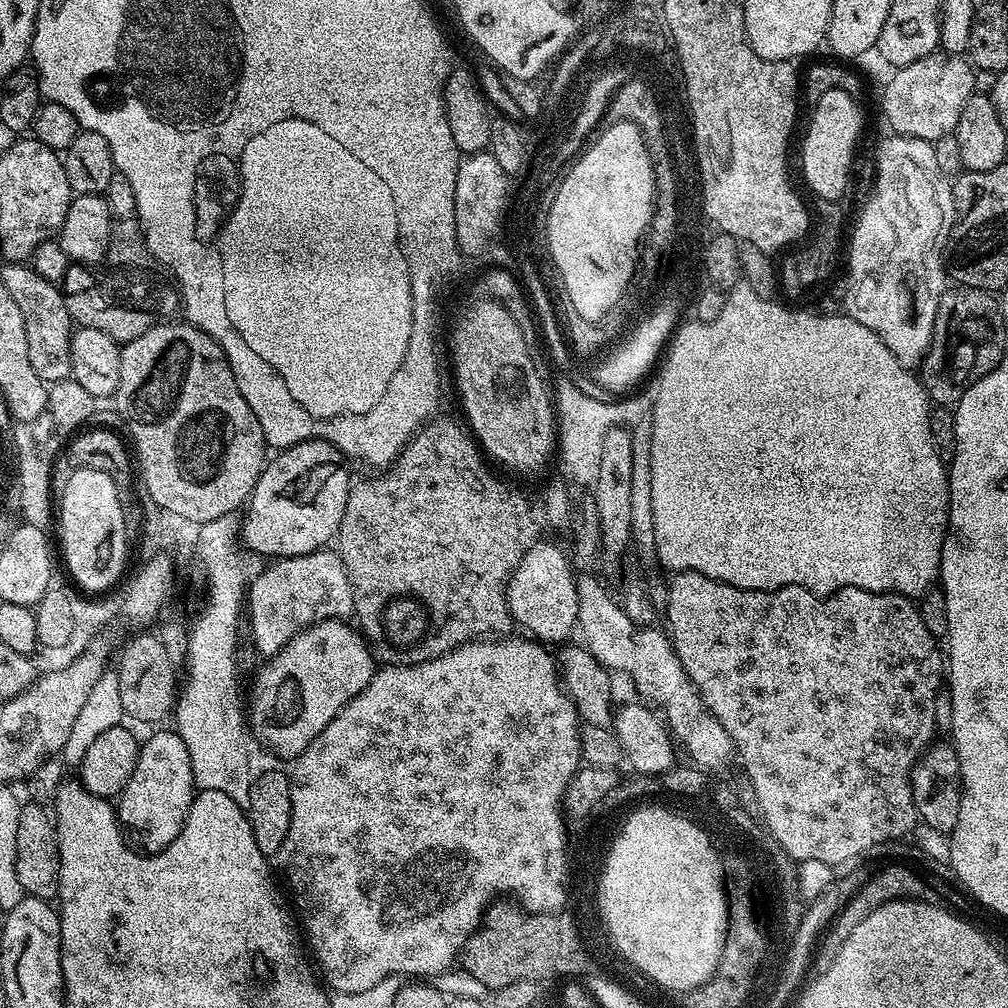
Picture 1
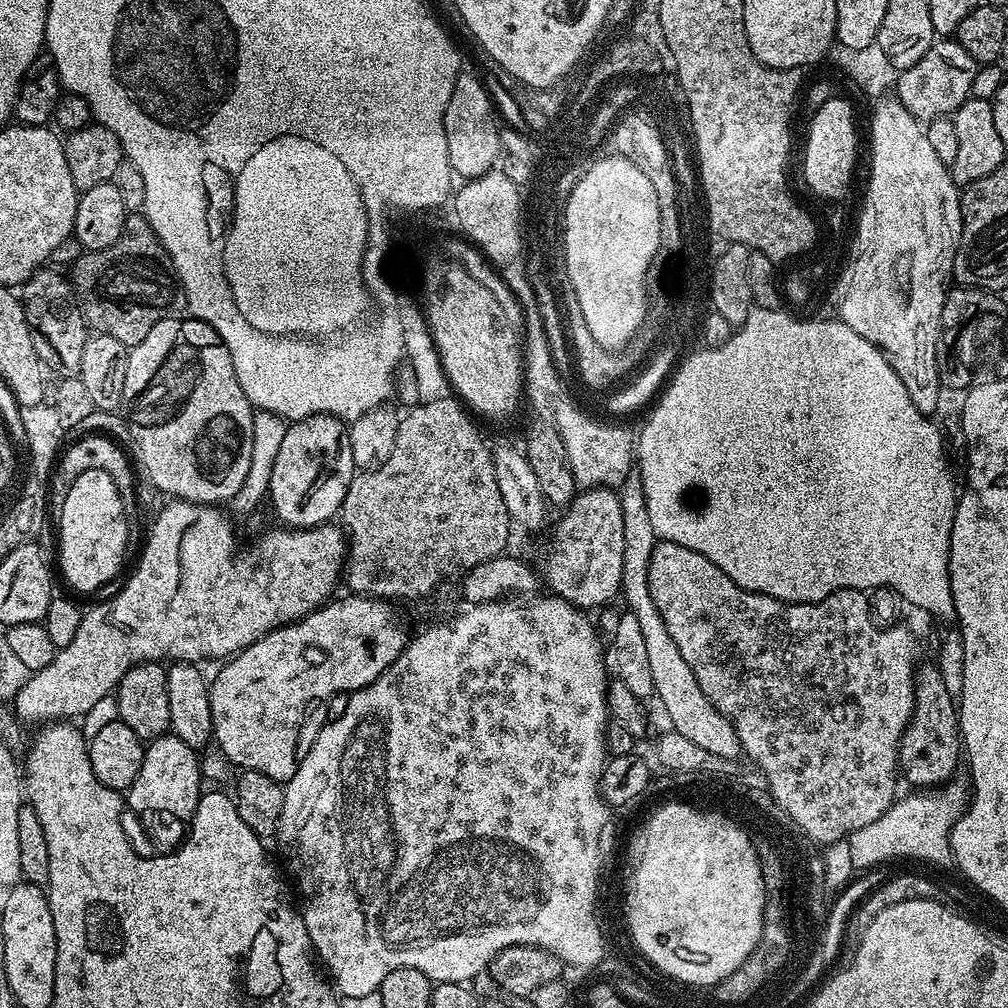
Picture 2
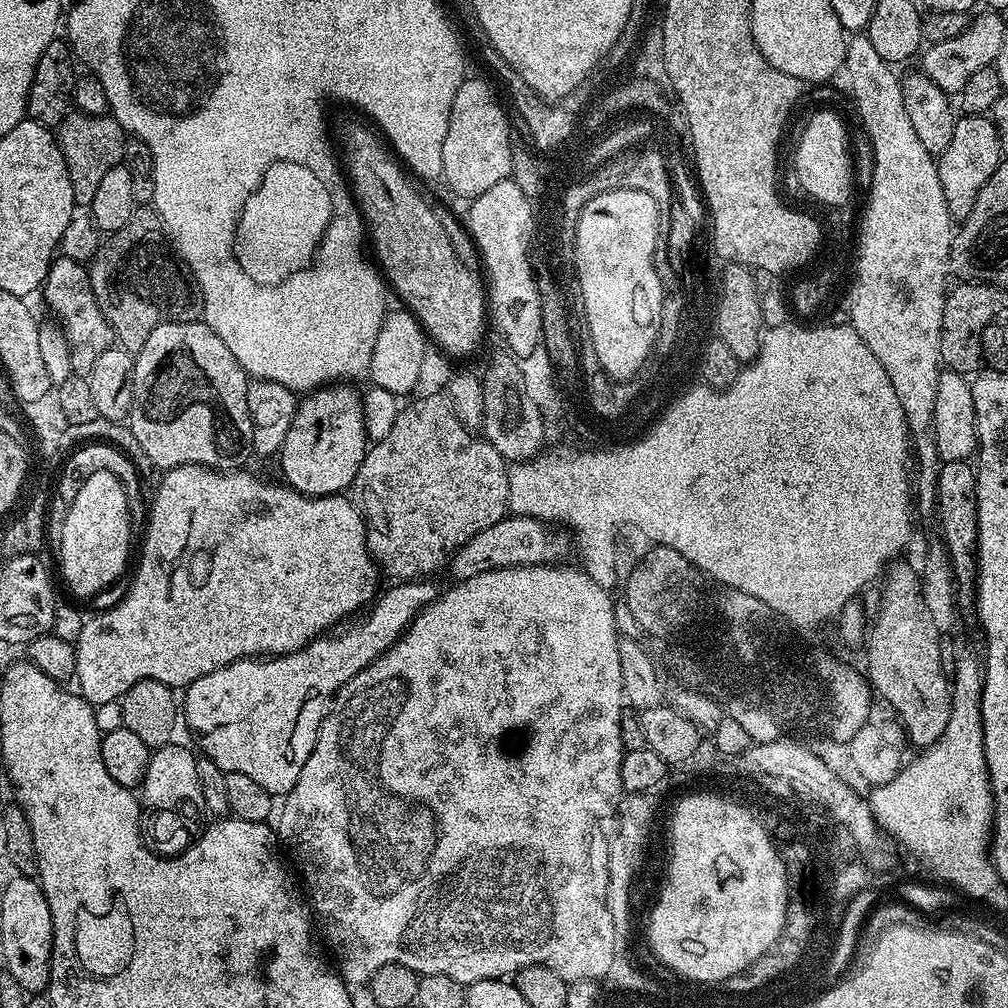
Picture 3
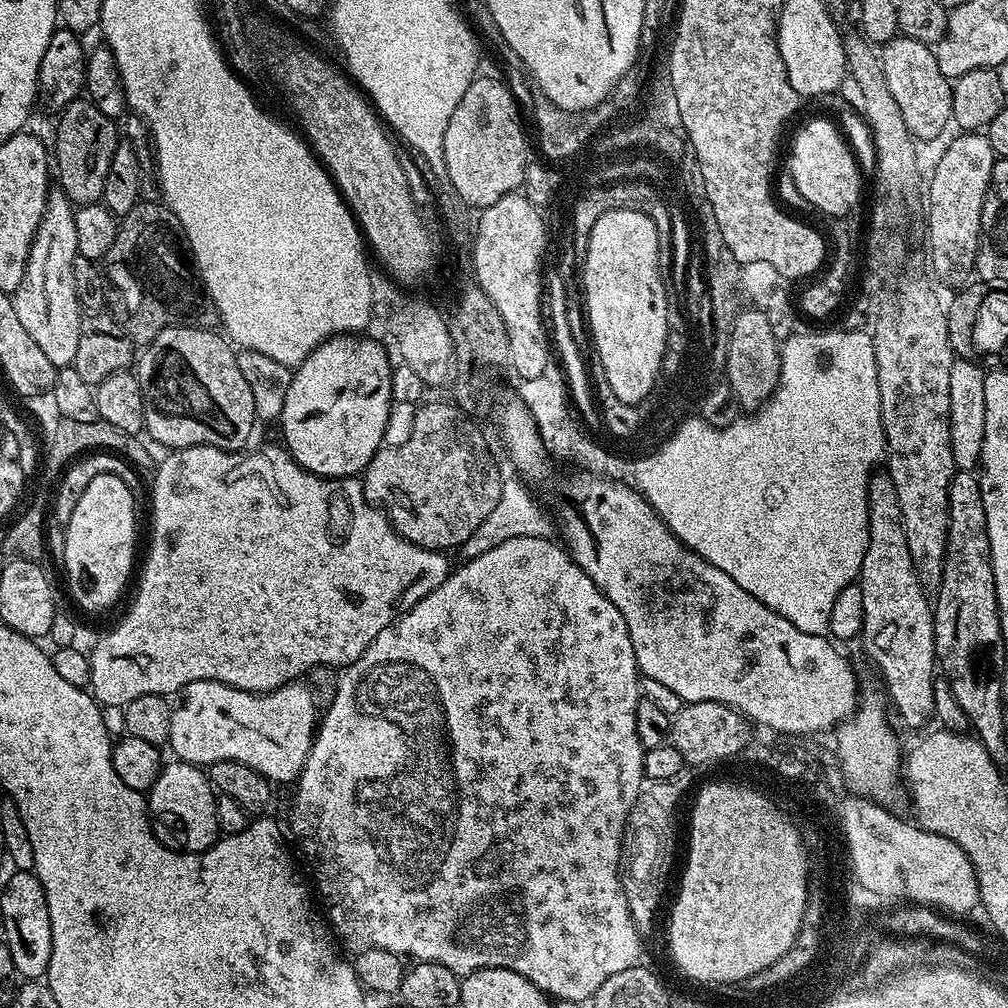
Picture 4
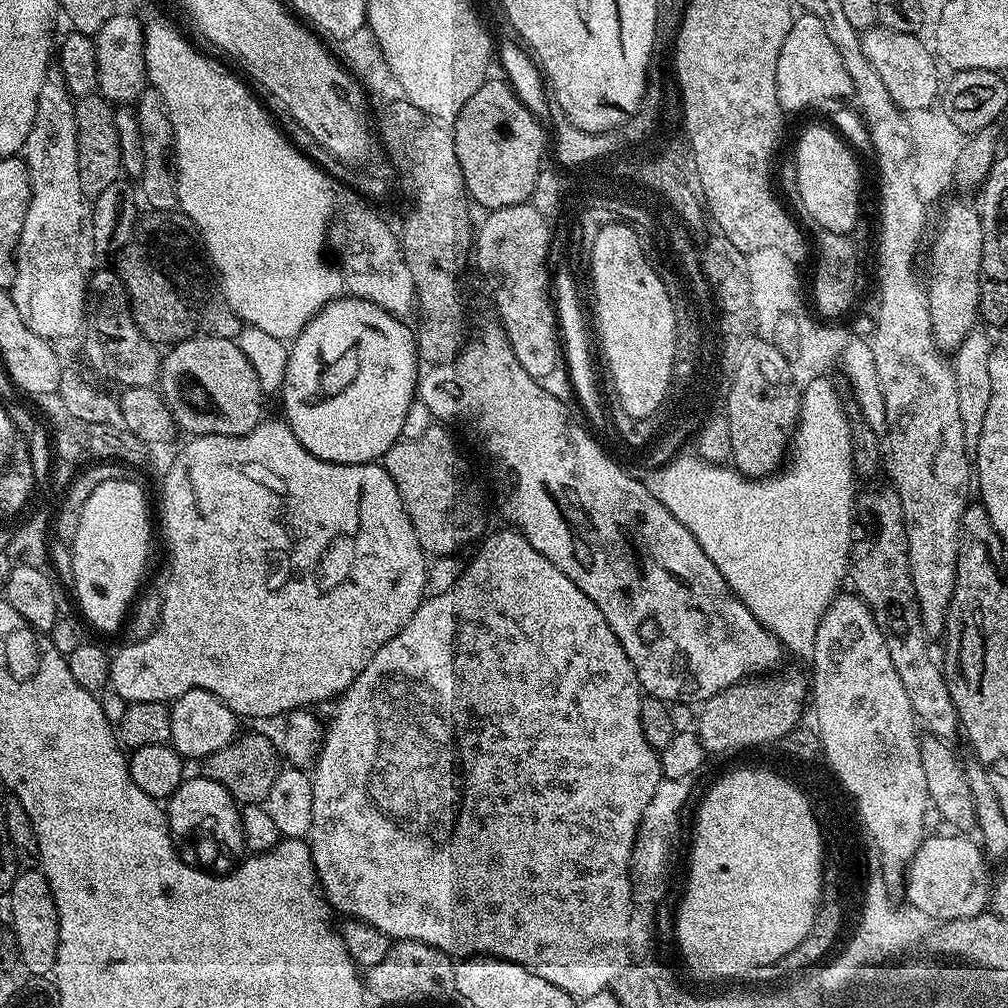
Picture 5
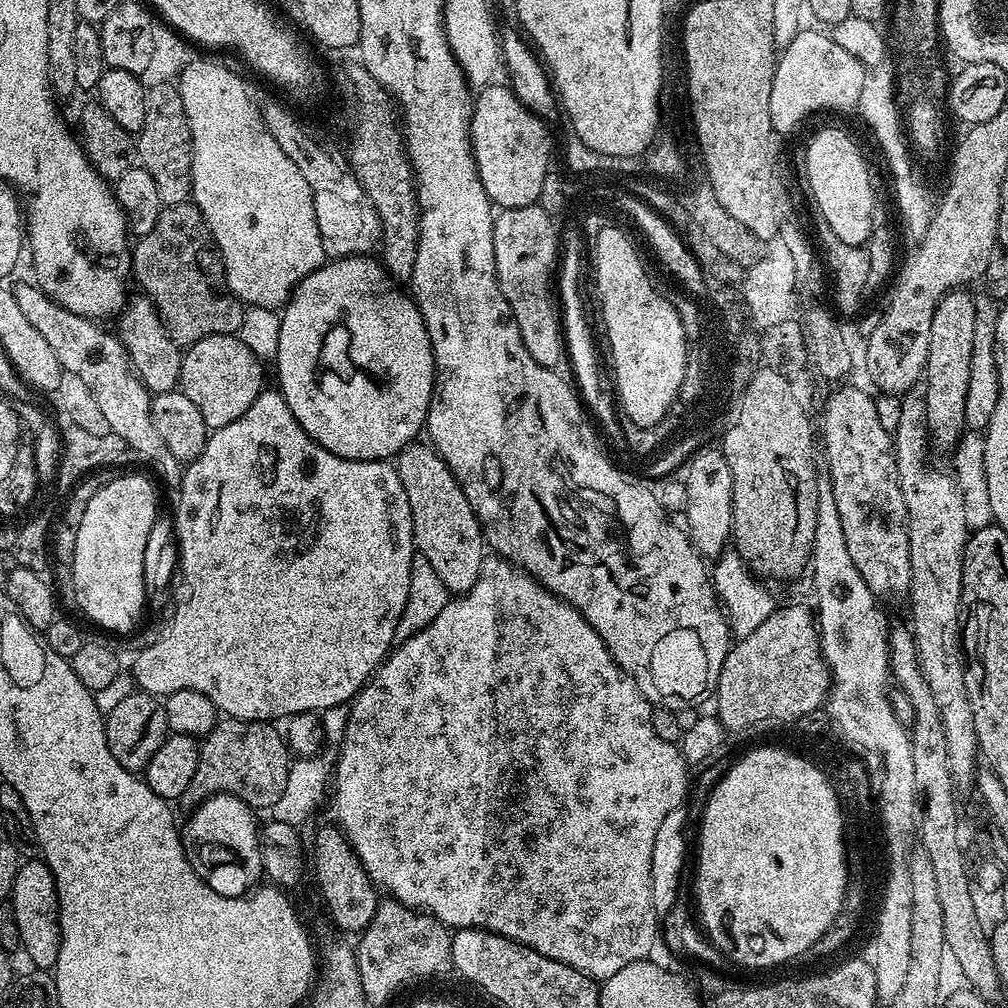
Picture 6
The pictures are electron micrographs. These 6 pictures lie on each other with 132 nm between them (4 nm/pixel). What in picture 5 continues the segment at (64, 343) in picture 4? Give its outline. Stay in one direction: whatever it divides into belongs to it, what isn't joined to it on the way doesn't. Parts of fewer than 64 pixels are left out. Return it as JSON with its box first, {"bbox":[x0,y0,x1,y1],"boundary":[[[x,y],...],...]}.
{"bbox":[10,67,88,340],"boundary":[[[49,67],[46,78],[40,81],[34,122],[30,126],[30,134],[26,134],[22,159],[30,178],[30,206],[16,243],[16,273],[10,289],[12,301],[26,326],[40,337],[47,340],[77,337],[87,320],[88,286],[86,272],[80,269],[80,231],[86,228],[86,197],[78,178],[76,100],[70,94],[59,67]]]}

